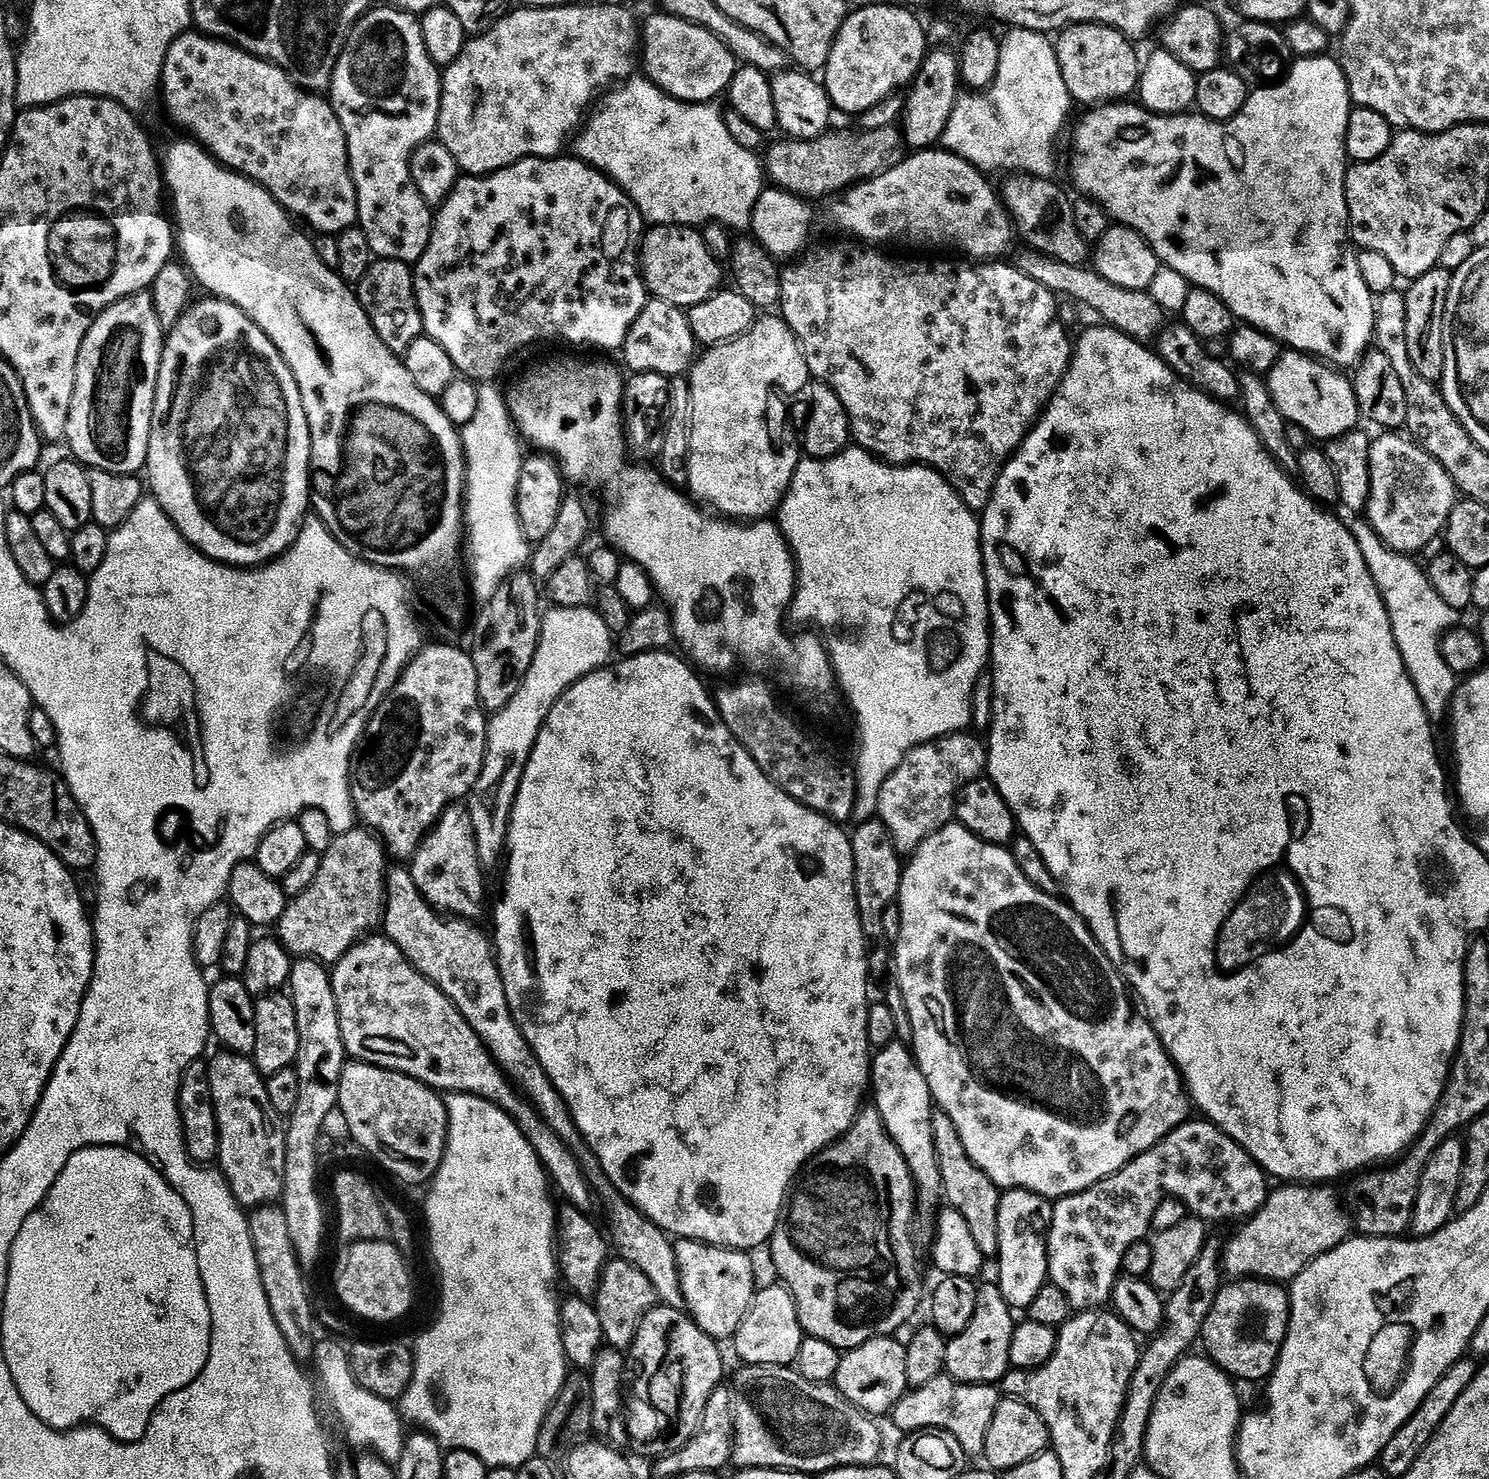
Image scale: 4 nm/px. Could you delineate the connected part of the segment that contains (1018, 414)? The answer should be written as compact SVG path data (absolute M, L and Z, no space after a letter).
M856 246L860 248L820 248L817 252L812 252L803 257L797 268L785 267L782 272L782 298L780 299L779 315L790 326L790 330L794 334L794 338L798 338L802 354L806 358L806 366L808 367L811 379L813 381L830 386L830 390L834 390L834 394L838 394L838 398L842 402L842 406L848 412L848 421L852 424L852 440L855 447L863 448L864 451L876 457L877 460L885 461L893 466L923 466L932 468L940 473L948 485L952 487L958 494L958 498L962 498L962 502L966 507L977 514L983 513L984 507L990 502L992 491L996 485L996 480L1000 477L1000 472L1004 469L1004 463L1020 449L1020 444L1028 437L1028 432L1039 420L1048 403L1052 401L1052 397L1056 395L1060 384L1064 381L1064 375L1068 369L1068 363L1072 361L1073 341L1068 341L1068 336L1064 333L1064 324L1060 321L1060 308L1056 305L1058 296L1055 292L1047 289L1041 282L1036 282L1033 278L1027 277L1015 263L1004 264L1008 262L964 262L955 268L952 264L927 264L924 260L895 260L892 256L883 256L882 251L872 246Z

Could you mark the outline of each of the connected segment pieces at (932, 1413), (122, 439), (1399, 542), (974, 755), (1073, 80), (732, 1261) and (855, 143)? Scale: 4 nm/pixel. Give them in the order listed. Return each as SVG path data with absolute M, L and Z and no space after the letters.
M941 1374L920 1388L905 1392L902 1399L893 1406L890 1420L893 1420L904 1434L925 1430L947 1432L960 1443L965 1457L979 1457L983 1453L987 1431L990 1430L991 1419L994 1418L1001 1399L1002 1392L999 1387L991 1384L962 1384L947 1374Z
M151 291L136 292L132 296L122 298L114 302L109 308L104 309L99 316L93 320L86 338L82 342L82 350L78 350L78 362L74 374L74 398L70 402L70 422L68 423L68 434L66 444L72 447L71 455L85 468L98 471L106 471L114 475L136 476L145 471L148 462L148 451L150 450L150 430L154 422L154 398L158 386L158 370L162 366L162 350L166 339L166 331L159 325L158 315L155 314L155 306L152 301Z
M1404 434L1380 435L1373 439L1370 450L1370 498L1366 520L1388 549L1417 554L1448 527L1448 519L1458 502L1456 483L1415 440Z
M956 732L953 736L943 736L926 742L898 766L896 775L891 776L878 794L876 807L878 819L884 823L892 845L901 854L911 854L917 846L939 828L953 823L956 797L975 780L985 775L988 767L988 749L985 741L968 732Z
M1076 24L1073 28L1065 28L1054 40L1058 65L1061 66L1063 81L1077 105L1099 106L1115 104L1129 99L1128 96L1137 91L1140 86L1140 70L1142 56L1136 53L1137 45L1127 40L1121 32L1107 28L1104 24Z
M701 1240L675 1241L676 1262L684 1295L684 1308L692 1321L717 1342L735 1337L742 1318L748 1313L752 1297L758 1291L756 1268L747 1251L716 1248Z
M899 127L883 128L874 132L836 132L820 136L817 140L793 140L780 138L762 160L767 179L777 189L796 195L807 202L815 202L823 196L843 193L857 182L873 179L890 171L904 160L906 145L904 133Z

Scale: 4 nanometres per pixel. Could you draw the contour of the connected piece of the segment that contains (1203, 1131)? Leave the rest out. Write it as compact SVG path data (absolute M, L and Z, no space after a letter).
M1203 1118L1189 1119L1187 1122L1179 1124L1173 1132L1166 1134L1164 1140L1159 1140L1154 1147L1150 1150L1146 1150L1140 1156L1136 1157L1136 1159L1131 1160L1125 1168L1118 1170L1110 1178L1106 1178L1102 1182L1090 1186L1090 1190L1082 1190L1078 1194L1064 1196L1061 1200L1057 1200L1052 1204L1052 1223L1048 1226L1048 1279L1050 1284L1057 1287L1058 1290L1065 1295L1070 1308L1076 1312L1090 1312L1103 1309L1105 1305L1111 1301L1112 1291L1114 1290L1117 1279L1121 1275L1124 1267L1125 1256L1129 1255L1129 1253L1135 1249L1132 1247L1134 1247L1144 1235L1149 1235L1149 1233L1152 1232L1152 1219L1154 1218L1154 1212L1158 1209L1158 1206L1162 1201L1168 1197L1178 1199L1188 1210L1194 1209L1193 1207L1195 1204L1200 1208L1204 1208L1209 1204L1210 1207L1216 1208L1216 1216L1218 1219L1232 1219L1236 1220L1235 1222L1244 1222L1251 1218L1255 1212L1259 1212L1261 1206L1268 1200L1269 1191L1270 1180L1264 1169L1256 1163L1253 1156L1249 1156L1246 1150L1242 1150L1238 1146L1238 1142L1234 1142L1234 1138L1230 1138L1221 1128L1216 1128Z

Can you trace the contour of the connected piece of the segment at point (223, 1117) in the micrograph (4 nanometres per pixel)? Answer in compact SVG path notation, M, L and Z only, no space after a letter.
M227 1050L217 1051L217 1056L213 1060L207 1061L208 1073L210 1074L210 1094L214 1094L214 1110L218 1118L218 1130L220 1131L220 1155L218 1157L219 1171L224 1173L224 1180L230 1186L230 1190L234 1194L234 1198L240 1203L241 1208L245 1210L255 1210L263 1208L266 1204L276 1204L283 1197L284 1183L286 1182L286 1131L285 1121L280 1121L280 1116L276 1113L276 1108L272 1105L272 1096L268 1093L265 1077L261 1076L256 1069L255 1063L247 1056L239 1056L237 1052Z

